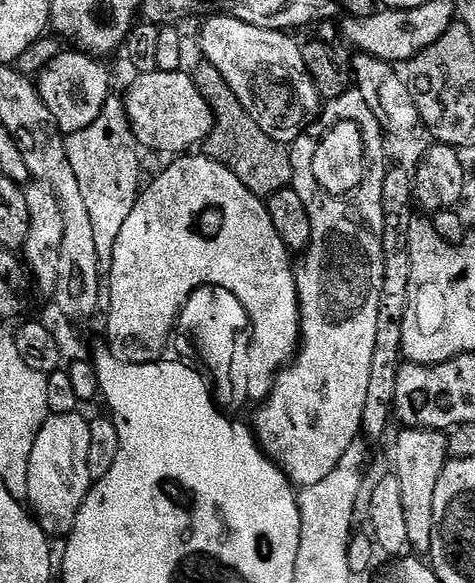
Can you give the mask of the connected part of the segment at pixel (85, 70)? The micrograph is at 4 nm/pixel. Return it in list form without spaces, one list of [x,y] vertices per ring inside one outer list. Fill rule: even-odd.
[[[80,50],[61,52],[41,72],[41,77],[36,77],[37,93],[43,98],[47,110],[61,127],[62,133],[68,134],[87,130],[95,118],[99,118],[99,110],[109,101],[109,72],[104,68],[98,57]]]

